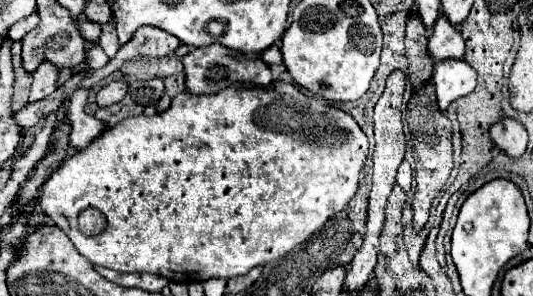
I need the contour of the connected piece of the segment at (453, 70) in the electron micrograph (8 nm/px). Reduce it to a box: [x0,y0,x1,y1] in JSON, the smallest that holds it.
[433,58,477,112]

